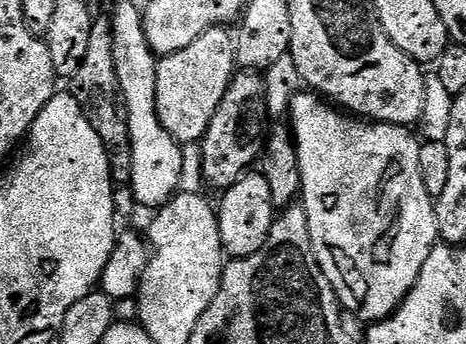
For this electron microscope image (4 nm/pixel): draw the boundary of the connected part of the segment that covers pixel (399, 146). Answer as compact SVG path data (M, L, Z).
M300 92L292 99L289 127L291 133L294 134L297 158L300 162L301 205L307 213L309 235L312 236L313 252L317 256L317 264L325 272L329 284L333 284L333 292L339 297L339 305L348 315L356 314L363 324L381 322L403 303L407 293L415 287L417 276L421 276L421 268L425 268L425 260L429 260L429 252L433 252L433 248L440 241L439 225L435 215L436 199L431 198L429 192L425 192L425 183L421 180L421 163L417 160L421 145L420 139L414 134L415 139L411 135L412 131L405 126L391 126L387 122L360 120L336 108L330 101L324 100L314 92Z

